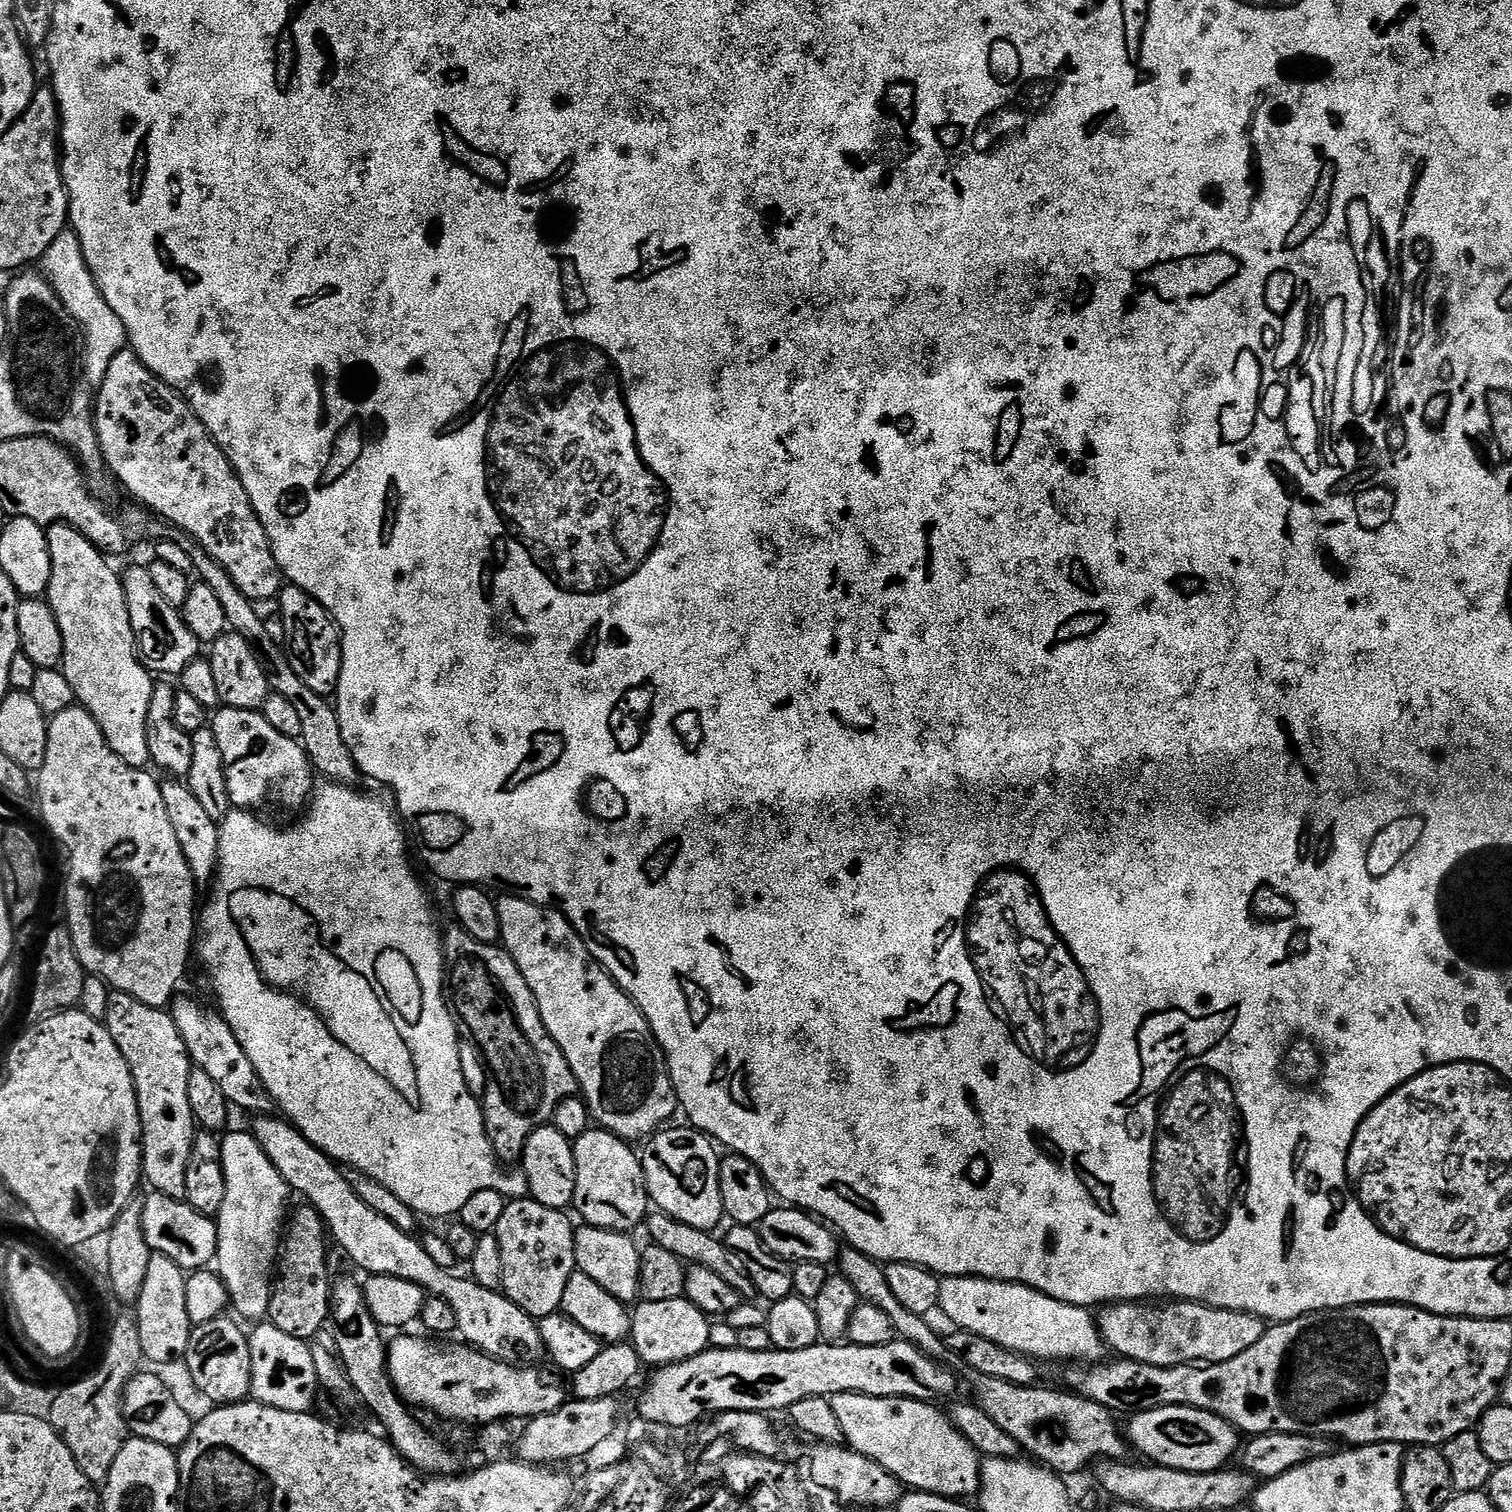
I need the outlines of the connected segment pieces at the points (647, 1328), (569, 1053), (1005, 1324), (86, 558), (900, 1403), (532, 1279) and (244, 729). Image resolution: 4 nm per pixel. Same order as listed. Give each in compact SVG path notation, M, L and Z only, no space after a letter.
M686 1298L670 1302L650 1302L641 1299L631 1309L632 1335L630 1343L638 1354L641 1365L653 1364L653 1369L665 1368L667 1364L686 1362L710 1347L710 1318L698 1306Z
M504 894L496 900L496 909L498 910L502 947L512 957L512 961L516 963L518 970L522 970L522 978L526 978L526 986L530 986L530 990L534 994L536 1005L540 1007L540 1017L550 1034L550 1038L554 1038L554 1042L560 1047L566 1062L570 1066L570 1070L574 1074L574 1078L580 1083L579 1095L584 1103L588 1105L589 1117L605 1132L613 1132L615 1136L629 1142L637 1142L636 1140L640 1139L640 1141L643 1141L645 1138L661 1131L671 1121L668 1119L675 1112L678 1112L678 1101L676 1099L676 1091L672 1085L672 1079L668 1073L668 1063L664 1057L664 1052L660 1049L660 1044L656 1040L654 1033L652 1033L652 1028L648 1024L648 1019L642 1014L642 1010L616 985L616 980L613 976L601 964L592 959L592 956L588 953L587 946L584 945L584 939L574 930L574 926L570 926L568 919L560 912L557 912L555 908L543 908L515 894Z
M945 1276L940 1281L939 1311L945 1312L957 1329L990 1338L990 1342L1031 1356L1037 1362L1100 1362L1105 1359L1106 1345L1100 1337L1100 1326L1089 1309L1058 1302L1021 1284L984 1280L981 1276Z
M54 524L47 529L47 533L48 545L50 546L52 573L50 574L50 582L48 583L46 602L54 610L54 614L58 618L58 626L62 630L62 642L64 643L62 671L66 678L66 682L70 682L70 686L74 690L77 701L90 713L94 718L94 722L98 722L98 726L102 730L102 734L106 738L110 750L114 750L114 754L118 754L118 758L122 758L122 762L126 762L131 768L137 770L147 769L150 761L148 758L148 747L146 746L146 710L150 710L150 698L152 697L152 689L154 687L154 676L153 673L145 668L144 661L141 660L138 655L134 630L130 626L130 614L126 610L124 581L118 575L118 572L115 572L115 570L104 561L107 560L105 553L101 552L99 548L94 547L78 529L71 528L69 524Z
M843 1392L831 1397L831 1401L847 1447L878 1462L878 1466L887 1470L901 1485L918 1492L933 1492L935 1496L949 1498L975 1497L979 1493L982 1456L952 1425L947 1415L936 1409L935 1403L907 1400L905 1396L863 1396L861 1392Z
M527 1196L505 1203L494 1233L502 1251L501 1289L516 1306L537 1320L559 1311L563 1291L577 1269L574 1258L576 1228L567 1216L563 1209L542 1206Z
M221 706L211 713L210 726L218 740L218 750L222 750L226 790L233 809L253 814L305 811L314 792L314 769L299 740L278 734L260 710Z

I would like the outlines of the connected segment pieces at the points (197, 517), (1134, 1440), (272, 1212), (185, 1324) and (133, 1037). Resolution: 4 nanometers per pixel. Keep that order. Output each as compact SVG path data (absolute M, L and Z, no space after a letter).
M122 350L114 354L110 367L106 369L106 378L102 378L94 392L94 423L105 469L120 479L121 486L136 499L133 501L137 505L147 508L173 529L191 536L223 566L230 578L234 578L234 586L238 586L249 600L275 601L279 597L282 576L277 571L272 547L242 482L232 469L232 463L214 442L206 426L202 426L190 405L153 372L146 370L135 352Z
M1162 1406L1137 1412L1131 1420L1126 1436L1134 1450L1142 1452L1153 1465L1173 1468L1174 1471L1210 1472L1223 1469L1228 1459L1237 1455L1242 1444L1241 1433L1218 1414L1190 1406Z
M251 1131L231 1132L220 1140L226 1198L222 1201L219 1216L215 1217L218 1246L214 1268L228 1291L231 1311L236 1311L235 1315L241 1321L260 1322L270 1310L272 1281L280 1255L282 1229L289 1211L290 1189L282 1174L274 1170L270 1158L266 1158L264 1151L256 1145Z
M155 1254L150 1258L150 1267L146 1269L146 1282L142 1282L142 1294L134 1305L134 1319L145 1361L168 1364L179 1356L180 1359L187 1357L190 1334L194 1331L194 1326L186 1314L186 1273L174 1266L170 1258Z
M113 991L108 1002L106 1027L118 1050L122 1050L122 1058L126 1058L134 1078L140 1115L140 1144L144 1147L143 1179L151 1191L161 1192L175 1200L184 1200L186 1162L190 1162L190 1150L196 1141L198 1125L190 1110L190 1074L194 1065L178 1034L178 1026L174 1026L171 1015L165 1009L146 1006L138 1002L138 998L130 998L130 994Z

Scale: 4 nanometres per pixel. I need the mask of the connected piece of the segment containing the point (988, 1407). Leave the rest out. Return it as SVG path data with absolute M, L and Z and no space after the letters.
M976 1376L973 1381L972 1388L976 1391L974 1400L981 1410L990 1414L990 1418L996 1422L997 1426L1006 1434L1010 1434L1027 1455L1032 1454L1031 1457L1035 1461L1052 1469L1057 1475L1076 1474L1088 1464L1090 1466L1095 1462L1106 1460L1123 1461L1127 1457L1125 1454L1130 1448L1121 1429L1119 1432L1114 1422L1113 1412L1106 1406L1098 1406L1098 1402L1087 1400L1086 1397L1078 1396L1071 1390L1055 1392L1052 1388L1040 1388L1041 1386L1018 1386L985 1376Z

